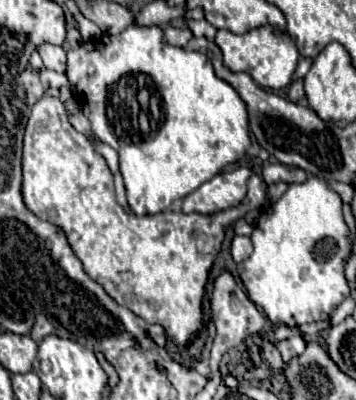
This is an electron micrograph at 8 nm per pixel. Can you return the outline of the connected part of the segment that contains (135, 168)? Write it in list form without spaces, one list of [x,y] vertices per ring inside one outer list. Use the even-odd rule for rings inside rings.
[[[130,26],[128,30],[124,30],[122,34],[116,34],[116,36],[102,36],[98,40],[92,40],[92,42],[86,42],[78,48],[72,48],[68,50],[68,70],[66,70],[66,76],[72,84],[72,90],[76,90],[76,96],[78,96],[78,104],[84,112],[84,116],[90,120],[92,124],[92,132],[94,136],[112,146],[116,152],[118,152],[118,162],[120,162],[120,172],[124,176],[124,186],[126,186],[126,198],[128,198],[128,206],[130,210],[136,214],[136,216],[148,216],[148,214],[158,214],[158,212],[164,212],[166,208],[170,208],[170,204],[174,200],[182,200],[186,198],[188,194],[192,194],[200,184],[208,182],[212,176],[216,176],[226,164],[234,164],[238,162],[248,144],[250,144],[250,136],[248,136],[248,114],[246,114],[246,106],[242,102],[242,98],[238,96],[238,92],[228,84],[224,82],[222,78],[218,78],[212,70],[212,62],[208,58],[204,58],[204,54],[200,52],[190,52],[190,50],[184,50],[184,48],[176,48],[176,46],[168,46],[162,42],[162,30],[158,26]],[[138,74],[146,74],[146,82],[142,88],[138,88],[136,84],[136,76]]]

